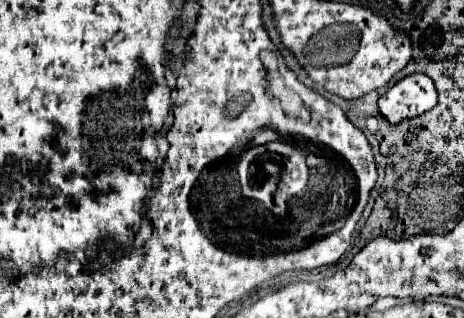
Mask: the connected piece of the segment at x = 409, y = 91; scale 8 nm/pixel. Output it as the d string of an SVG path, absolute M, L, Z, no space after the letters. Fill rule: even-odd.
M409 74L401 78L379 98L379 110L391 124L421 116L435 104L437 90L433 80L425 74Z

